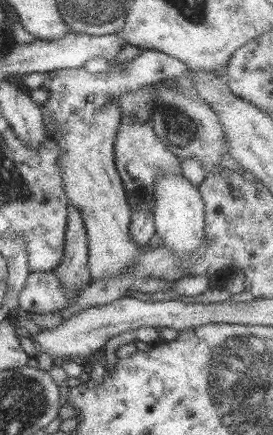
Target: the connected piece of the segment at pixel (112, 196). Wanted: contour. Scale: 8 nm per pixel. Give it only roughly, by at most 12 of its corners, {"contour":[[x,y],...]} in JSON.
{"contour":[[158,50],[50,73],[42,114],[92,281],[141,254],[115,166],[118,98],[188,71]]}

